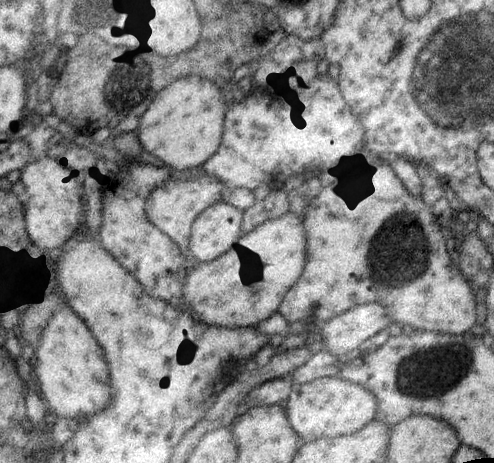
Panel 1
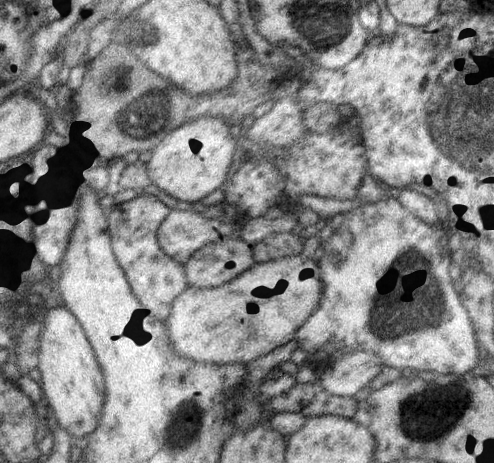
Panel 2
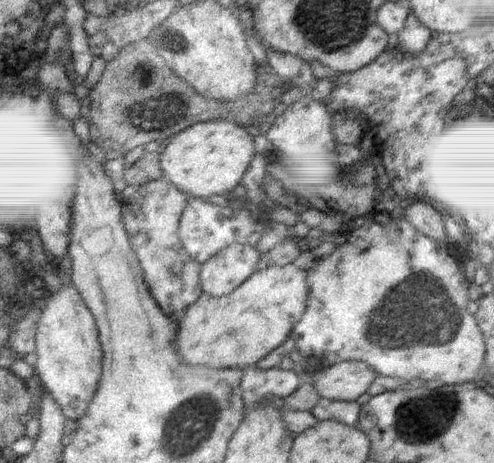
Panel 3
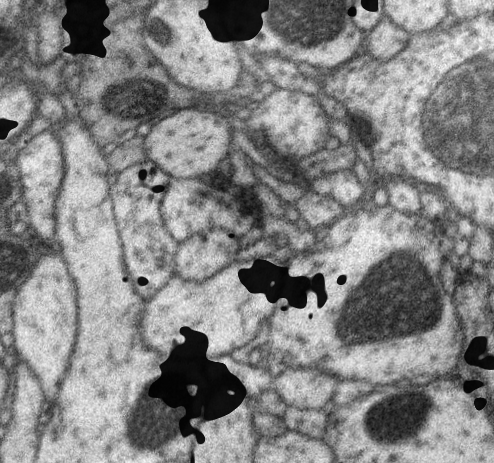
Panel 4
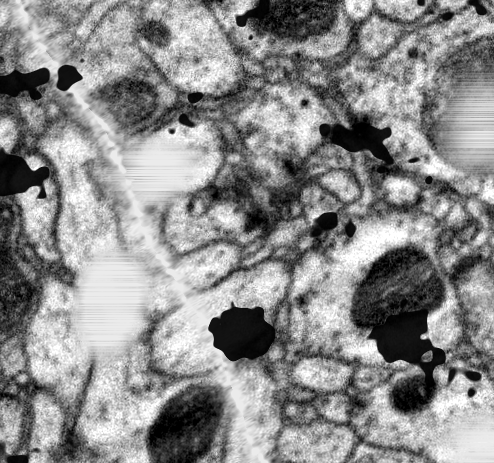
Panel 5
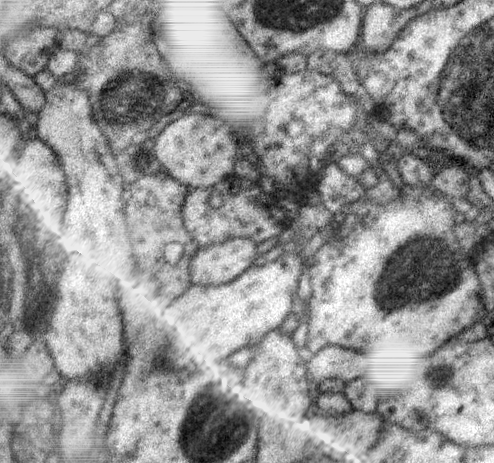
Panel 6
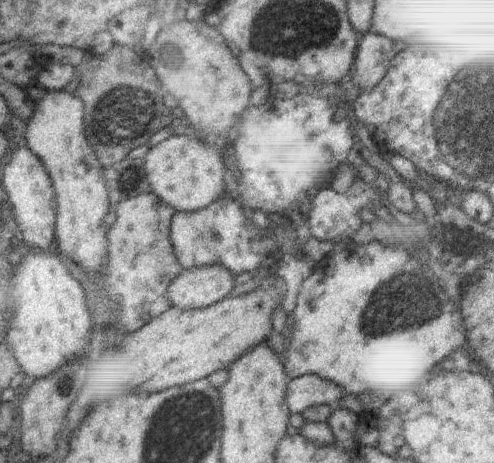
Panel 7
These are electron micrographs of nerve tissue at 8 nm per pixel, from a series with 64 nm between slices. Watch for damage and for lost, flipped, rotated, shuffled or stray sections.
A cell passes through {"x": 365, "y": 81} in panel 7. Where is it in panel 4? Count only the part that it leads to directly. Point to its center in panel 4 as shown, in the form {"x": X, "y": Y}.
{"x": 385, "y": 42}

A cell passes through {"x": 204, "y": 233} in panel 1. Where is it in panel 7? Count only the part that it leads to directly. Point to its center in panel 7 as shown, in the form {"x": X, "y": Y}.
{"x": 196, "y": 288}

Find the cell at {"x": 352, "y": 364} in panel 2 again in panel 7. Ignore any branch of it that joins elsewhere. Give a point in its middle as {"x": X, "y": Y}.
{"x": 309, "y": 391}

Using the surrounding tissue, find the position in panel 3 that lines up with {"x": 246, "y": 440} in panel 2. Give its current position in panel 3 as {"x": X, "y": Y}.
{"x": 254, "y": 439}

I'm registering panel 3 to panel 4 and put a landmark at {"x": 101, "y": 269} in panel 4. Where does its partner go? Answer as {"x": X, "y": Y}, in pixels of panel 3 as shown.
{"x": 120, "y": 294}

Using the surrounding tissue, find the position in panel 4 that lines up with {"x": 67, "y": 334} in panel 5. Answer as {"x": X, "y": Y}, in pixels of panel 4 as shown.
{"x": 52, "y": 299}

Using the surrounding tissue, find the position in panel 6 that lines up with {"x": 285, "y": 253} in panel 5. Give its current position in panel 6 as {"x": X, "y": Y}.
{"x": 306, "y": 241}

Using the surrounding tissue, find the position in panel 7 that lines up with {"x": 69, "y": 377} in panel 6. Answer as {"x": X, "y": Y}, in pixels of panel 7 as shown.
{"x": 37, "y": 381}

